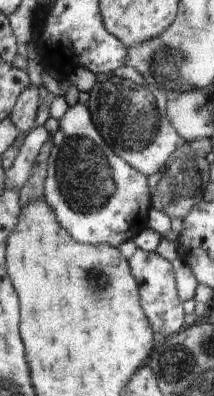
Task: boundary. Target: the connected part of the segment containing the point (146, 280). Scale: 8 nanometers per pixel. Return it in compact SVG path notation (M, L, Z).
M136 248L131 258L131 269L140 287L140 304L143 305L144 314L148 317L148 322L156 336L166 338L182 331L184 324L184 312L182 312L182 302L176 294L176 276L172 270L172 264L158 256L156 251L146 252Z

